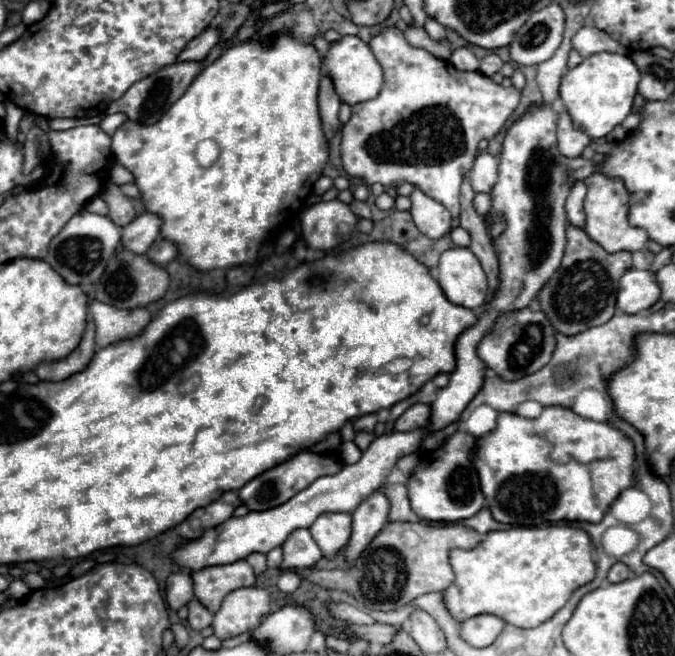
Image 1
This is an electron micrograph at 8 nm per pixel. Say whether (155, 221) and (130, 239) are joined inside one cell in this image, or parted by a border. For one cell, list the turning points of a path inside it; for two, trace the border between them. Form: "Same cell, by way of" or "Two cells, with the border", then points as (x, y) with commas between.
Same cell, by way of (140, 228)

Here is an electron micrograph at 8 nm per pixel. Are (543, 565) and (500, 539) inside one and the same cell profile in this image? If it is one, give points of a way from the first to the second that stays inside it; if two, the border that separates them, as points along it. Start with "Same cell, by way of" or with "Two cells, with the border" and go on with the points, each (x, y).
Same cell, by way of (539, 569), (540, 551), (517, 549)

